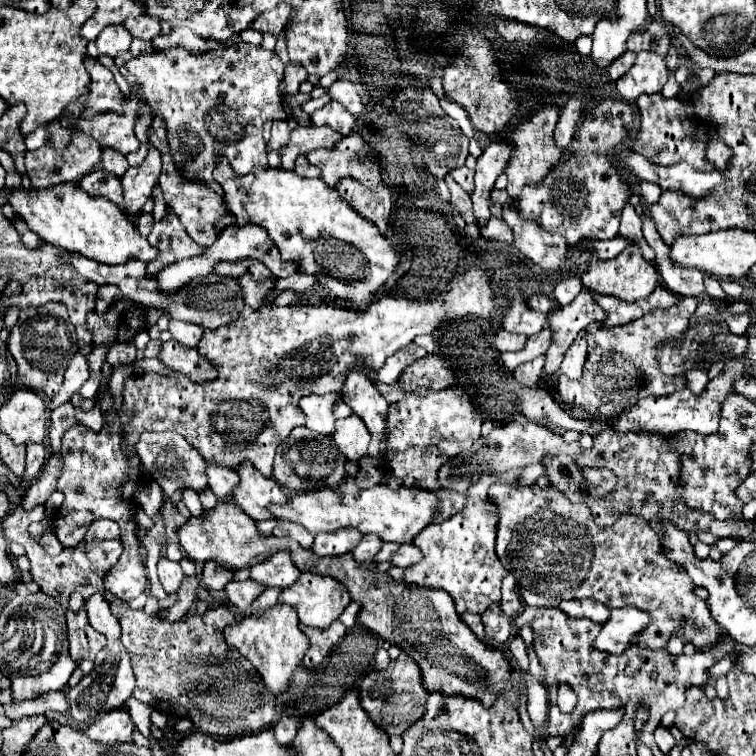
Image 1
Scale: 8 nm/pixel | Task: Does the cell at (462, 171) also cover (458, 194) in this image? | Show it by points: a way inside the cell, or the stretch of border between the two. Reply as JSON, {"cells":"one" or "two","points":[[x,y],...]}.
{"cells":"two","points":[[451,173],[451,176],[461,185],[461,188],[463,188],[465,192],[470,193]]}

